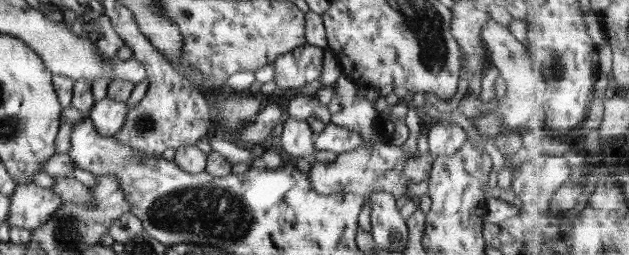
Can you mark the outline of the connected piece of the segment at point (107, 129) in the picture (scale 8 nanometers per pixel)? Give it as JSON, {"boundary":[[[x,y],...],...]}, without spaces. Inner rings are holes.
{"boundary":[[[107,94],[102,100],[95,101],[87,114],[91,117],[96,132],[111,138],[121,130],[128,111],[128,106],[124,102],[115,100]]]}

